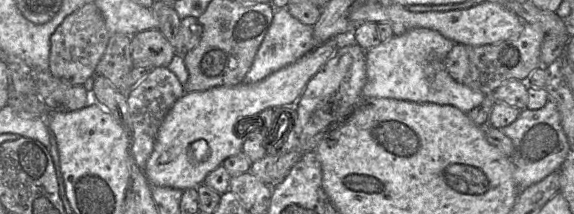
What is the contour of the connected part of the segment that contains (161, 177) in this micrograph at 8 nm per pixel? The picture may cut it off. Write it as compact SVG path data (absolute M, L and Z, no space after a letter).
M331 38L294 63L256 83L242 82L234 86L217 86L205 91L186 92L174 103L158 130L153 152L143 169L150 185L183 191L202 185L206 176L222 165L225 159L243 151L243 132L250 128L246 125L256 125L255 120L258 120L259 113L265 109L294 106L310 79L326 64L336 50L337 44L334 38Z

